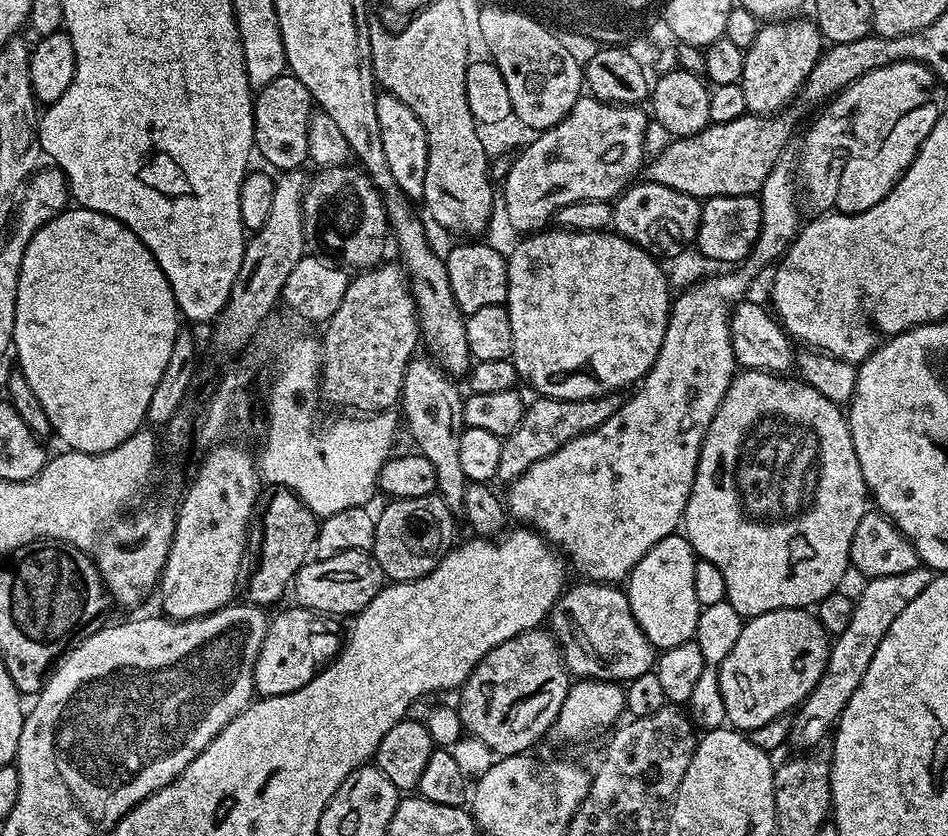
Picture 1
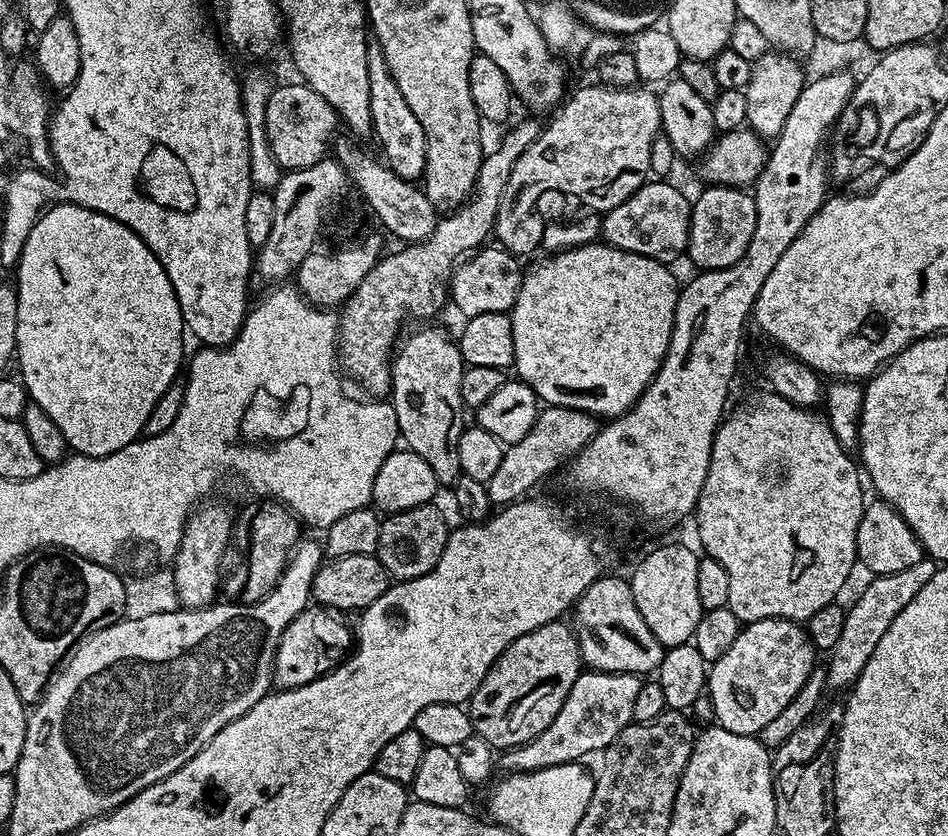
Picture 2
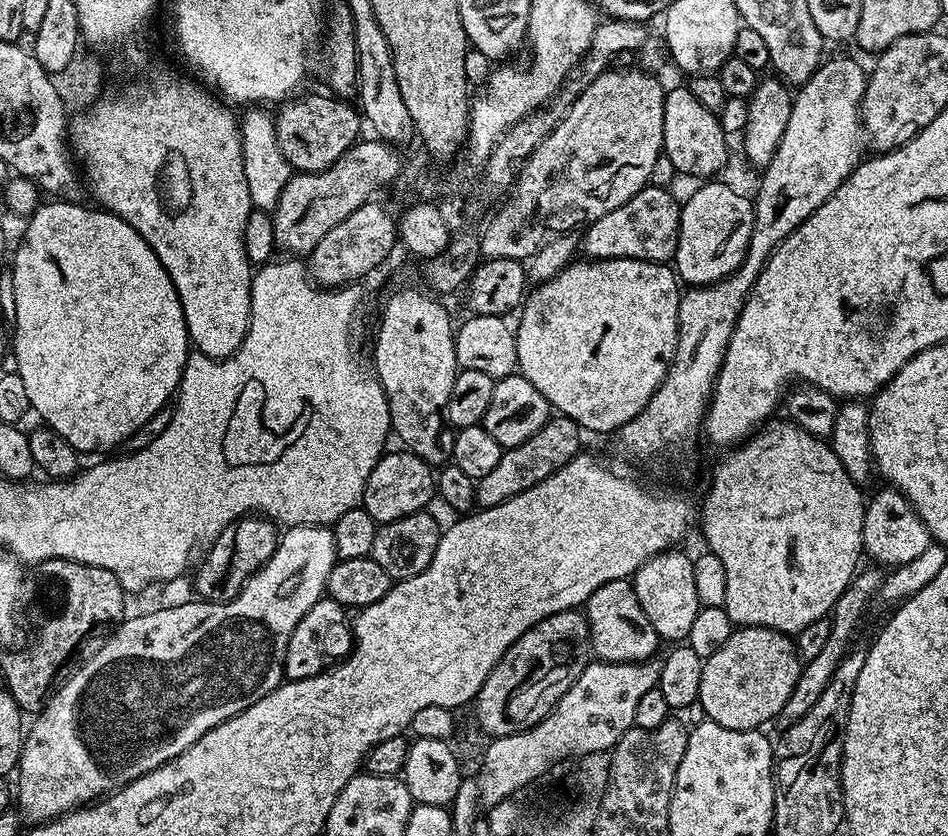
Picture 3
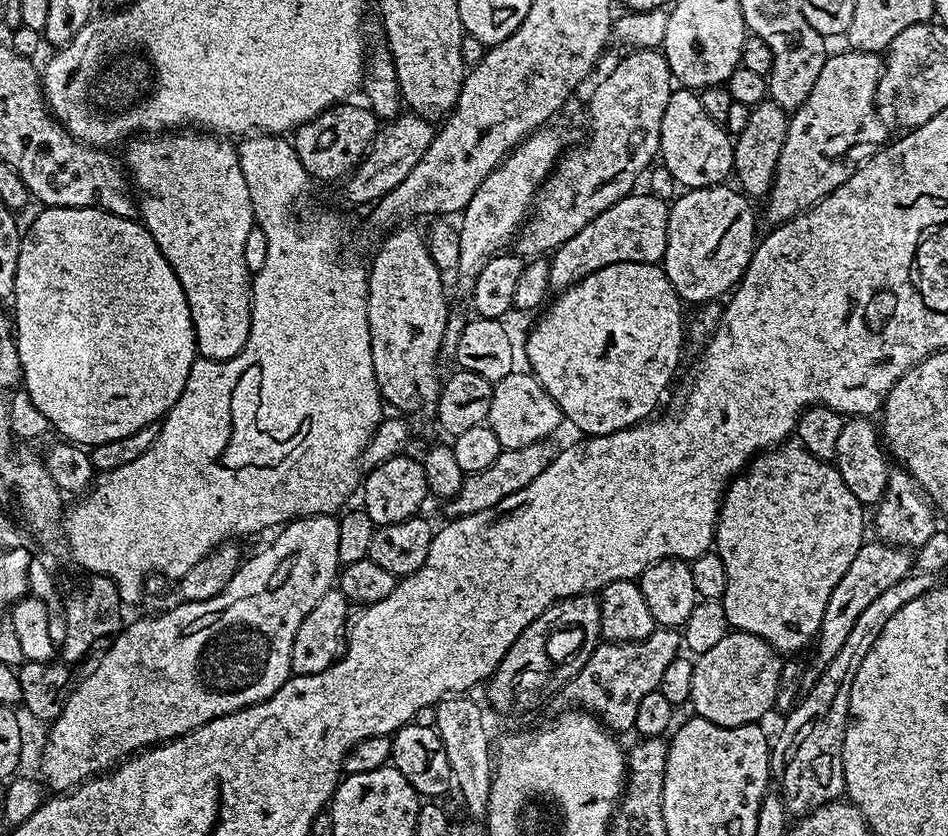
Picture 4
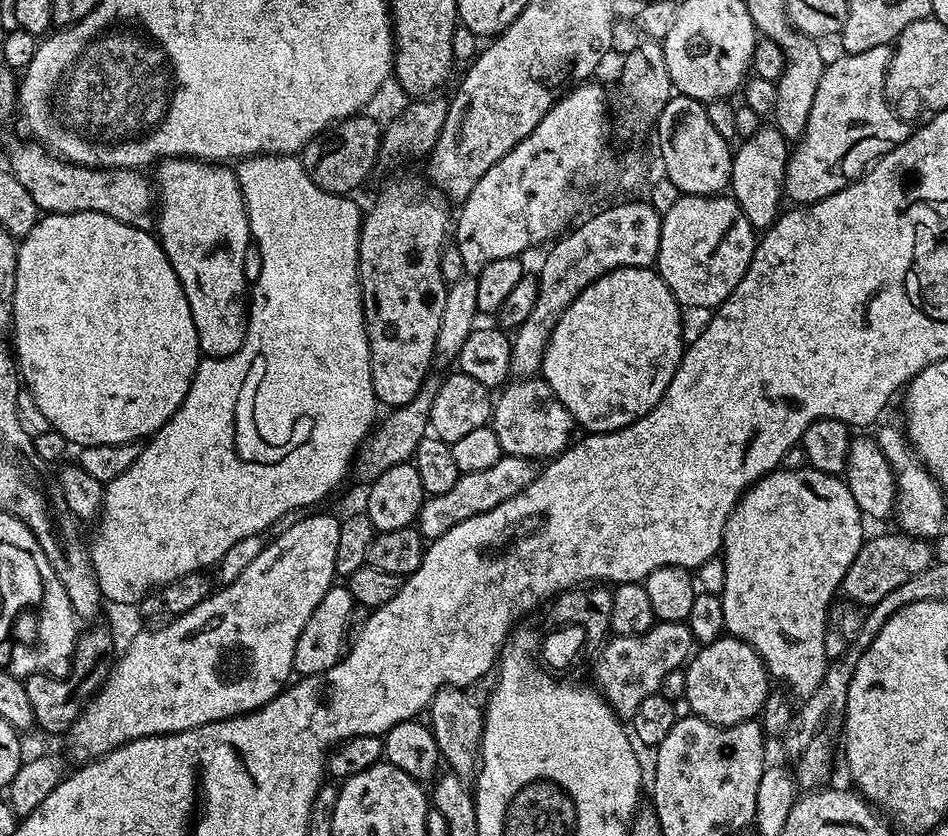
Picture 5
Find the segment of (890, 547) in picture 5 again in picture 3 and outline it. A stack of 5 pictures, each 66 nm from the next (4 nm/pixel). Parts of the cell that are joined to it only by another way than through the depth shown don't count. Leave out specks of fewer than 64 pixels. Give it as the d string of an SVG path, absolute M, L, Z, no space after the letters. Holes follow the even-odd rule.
M868 566L861 569L856 576L853 577L851 583L848 584L846 590L839 596L838 602L832 608L830 613L830 635L820 651L819 655L814 657L814 660L805 663L801 667L798 682L795 683L794 690L791 691L790 698L786 700L786 706L780 711L776 719L776 724L779 729L789 728L798 719L802 718L811 706L818 702L819 695L826 688L827 683L834 674L834 670L840 665L841 661L847 655L851 647L850 640L854 634L854 630L870 600L877 595L884 574L881 569L874 566Z

